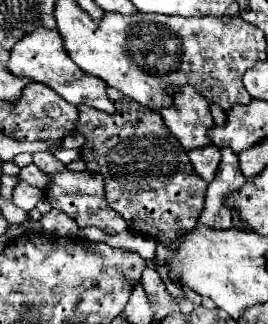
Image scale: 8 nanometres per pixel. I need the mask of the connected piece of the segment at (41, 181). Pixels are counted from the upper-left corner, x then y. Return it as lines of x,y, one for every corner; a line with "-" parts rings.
28,164
28,166
20,168
20,174
18,176
20,176
20,180
24,180
24,182
28,182
32,186
38,186
38,188
44,188
50,182
48,176
38,170
36,164

